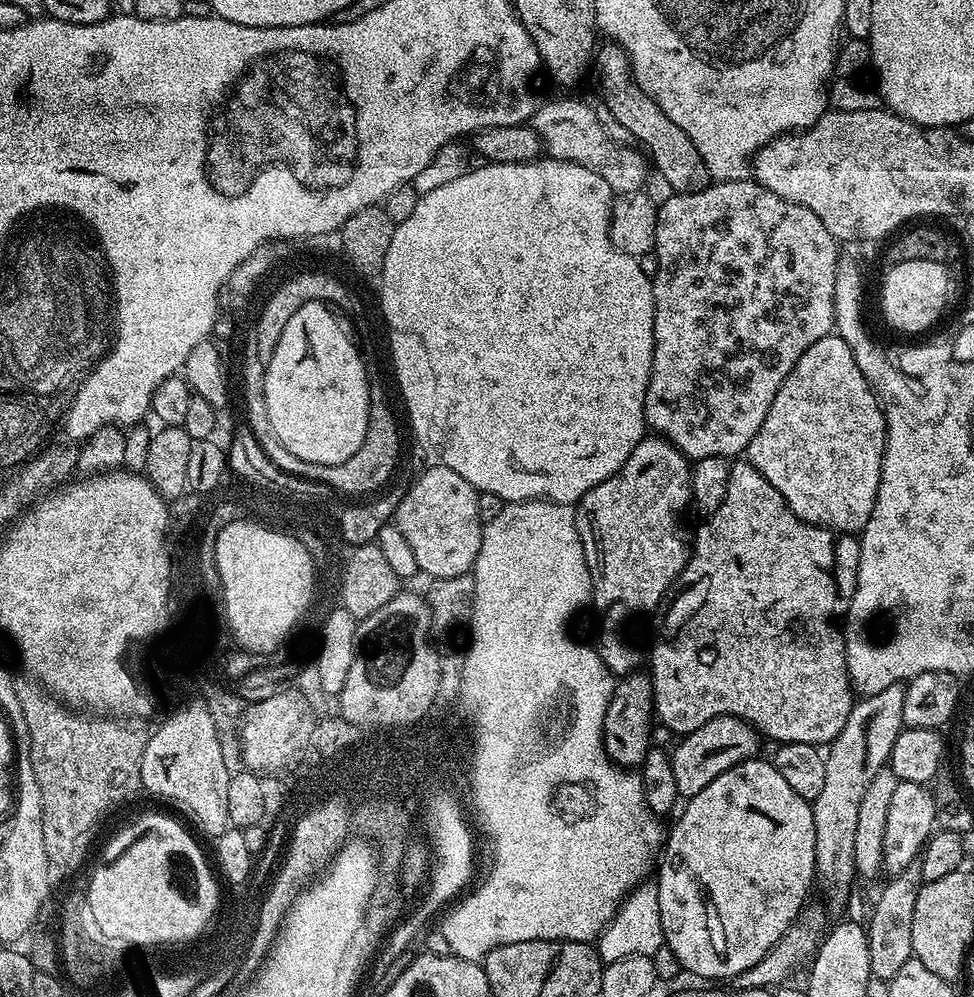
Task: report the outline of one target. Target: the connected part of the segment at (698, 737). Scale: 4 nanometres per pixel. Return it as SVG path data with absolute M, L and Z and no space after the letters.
M719 715L704 722L702 726L687 733L675 750L671 751L671 762L677 790L683 799L693 797L704 790L718 776L742 761L753 759L762 743L757 730L737 716Z

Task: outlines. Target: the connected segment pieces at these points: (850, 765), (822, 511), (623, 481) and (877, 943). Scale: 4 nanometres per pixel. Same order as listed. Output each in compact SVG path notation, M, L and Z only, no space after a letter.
M891 684L878 694L857 699L835 740L827 745L824 765L826 783L818 798L811 801L816 835L816 879L818 892L824 895L827 911L840 912L848 904L852 892L852 880L857 879L854 866L854 834L858 827L858 810L866 786L885 769L890 750L894 750L894 738L904 729L902 706L905 685Z
M835 334L823 336L790 370L782 382L770 410L766 410L766 422L750 442L746 453L747 463L753 464L782 494L786 506L798 518L807 524L816 524L819 528L830 528L833 532L859 534L863 532L880 485L882 458L884 457L884 411L876 402L876 394L866 382L850 346Z
M655 434L645 435L644 439L634 446L630 458L606 482L594 486L575 505L576 529L582 538L582 550L586 554L586 566L592 579L591 607L596 607L600 615L600 628L604 636L596 640L596 652L605 669L613 677L627 676L637 667L636 648L620 636L632 628L632 623L640 615L651 613L667 597L668 589L680 577L680 571L688 563L690 544L680 533L680 520L672 516L685 507L689 507L692 498L692 470L688 457L683 456L676 447Z
M919 863L906 866L906 870L895 873L892 880L880 892L872 913L866 919L868 934L869 964L873 977L890 981L908 960L913 959L912 943L910 942L910 926L914 916L914 902L920 893L920 865Z

